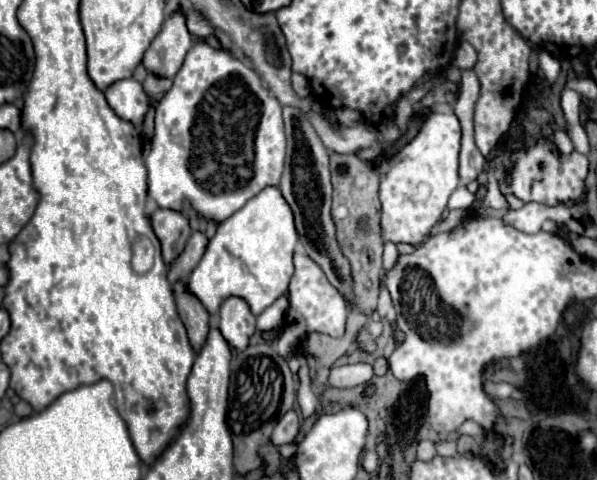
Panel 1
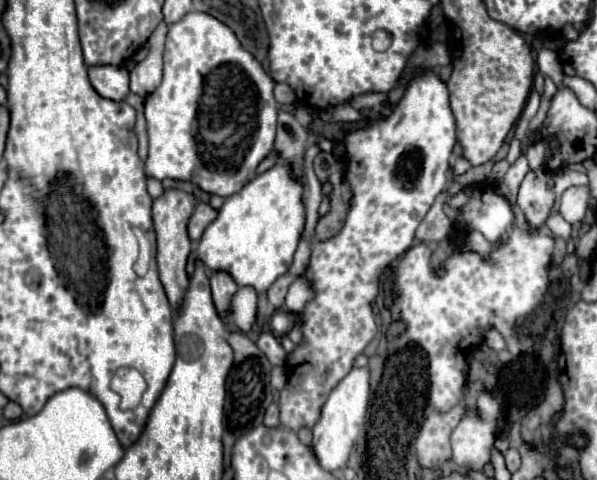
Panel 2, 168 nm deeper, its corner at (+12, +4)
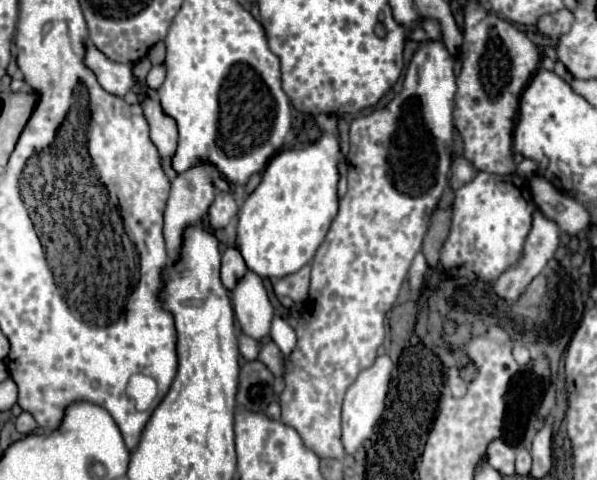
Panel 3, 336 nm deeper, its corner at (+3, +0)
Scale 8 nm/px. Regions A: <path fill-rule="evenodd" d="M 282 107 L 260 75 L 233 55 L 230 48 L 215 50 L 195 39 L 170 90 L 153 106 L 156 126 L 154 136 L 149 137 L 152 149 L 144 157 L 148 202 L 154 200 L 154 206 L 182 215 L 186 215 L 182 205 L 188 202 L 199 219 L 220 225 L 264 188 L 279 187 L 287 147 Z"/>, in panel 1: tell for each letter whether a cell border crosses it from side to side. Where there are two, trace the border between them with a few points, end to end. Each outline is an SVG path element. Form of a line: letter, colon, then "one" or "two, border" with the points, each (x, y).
A: one

